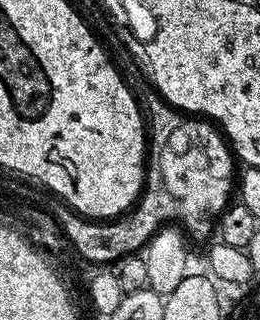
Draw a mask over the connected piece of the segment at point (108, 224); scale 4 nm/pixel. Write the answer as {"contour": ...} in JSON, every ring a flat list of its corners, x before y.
{"contour":[[151,98,151,114,155,114,155,130,159,130,159,138,163,138,163,158,159,158,159,162,163,162,163,190,155,194,155,162,147,158,143,193,128,213,110,220,88,220,74,212,66,213,63,223,66,223,67,233,74,238,75,245,88,258,104,259,107,263,114,264,125,256,139,254,147,241,160,230,161,224,174,224,186,231,192,239,207,238,210,234,212,237,218,218,232,201,237,162,226,137,210,121,202,117,188,116,176,110,174,106,163,110,162,98]]}

